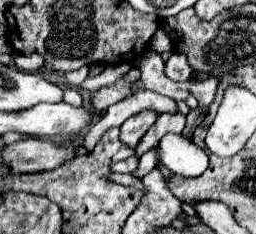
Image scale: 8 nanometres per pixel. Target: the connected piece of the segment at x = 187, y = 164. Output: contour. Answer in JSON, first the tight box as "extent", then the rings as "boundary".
{"extent":[159,133,209,177],"boundary":[[[167,133],[159,143],[159,161],[177,175],[185,177],[199,177],[207,165],[209,157],[207,153],[197,147],[191,139],[175,133]]]}

